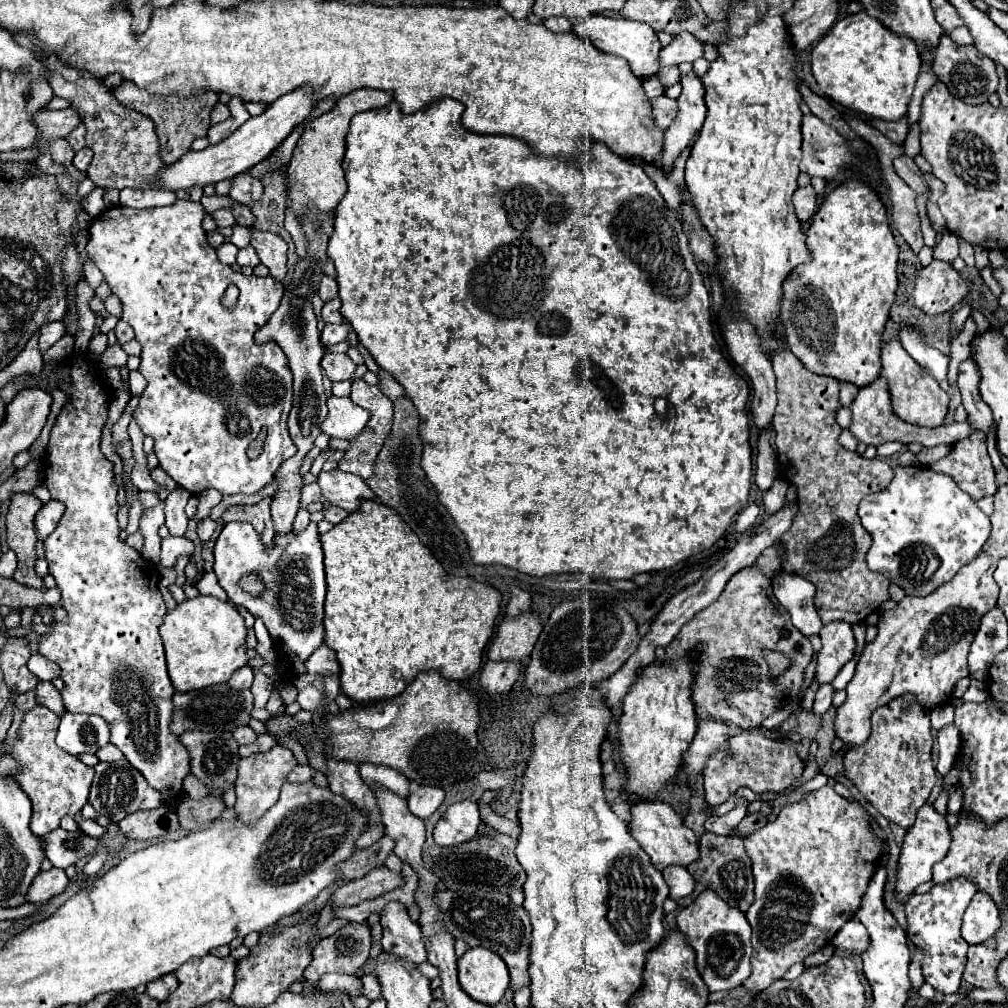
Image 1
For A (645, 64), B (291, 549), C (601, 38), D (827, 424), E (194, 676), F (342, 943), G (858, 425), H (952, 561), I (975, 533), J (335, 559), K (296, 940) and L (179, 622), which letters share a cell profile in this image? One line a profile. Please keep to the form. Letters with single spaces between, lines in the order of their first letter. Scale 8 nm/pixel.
A C
B
D
E L
F
G
H I
J
K

